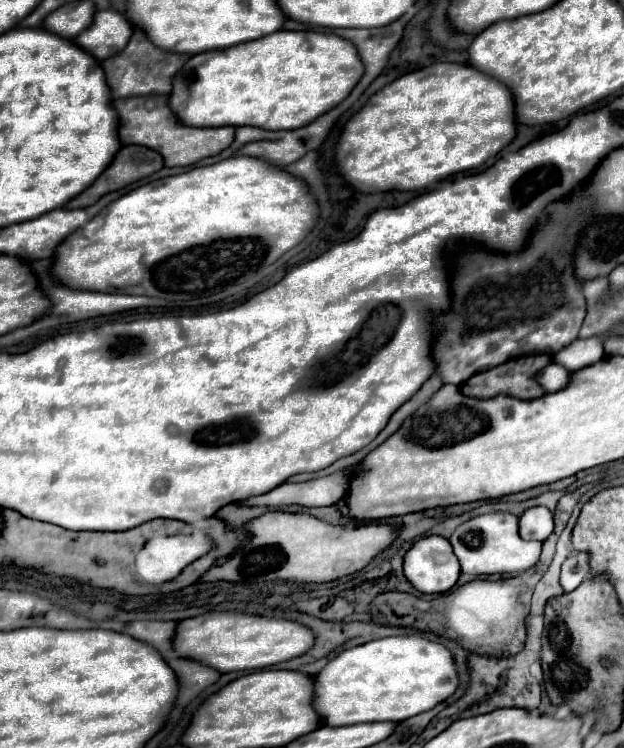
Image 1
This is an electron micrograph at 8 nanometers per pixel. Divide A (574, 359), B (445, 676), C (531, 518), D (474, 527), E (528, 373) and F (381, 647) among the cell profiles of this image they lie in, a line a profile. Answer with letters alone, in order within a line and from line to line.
A
B F
C
D
E

